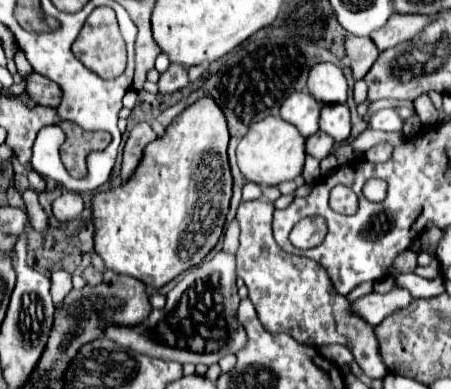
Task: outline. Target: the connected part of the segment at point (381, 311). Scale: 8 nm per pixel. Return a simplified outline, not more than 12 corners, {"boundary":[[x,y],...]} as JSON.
{"boundary":[[406,289],[362,295],[354,315],[378,325],[386,315],[406,307]]}

